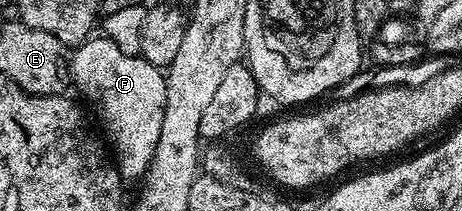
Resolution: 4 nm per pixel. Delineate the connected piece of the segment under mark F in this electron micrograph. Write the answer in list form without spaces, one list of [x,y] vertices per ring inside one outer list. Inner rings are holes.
[[[104,35],[90,36],[88,41],[76,46],[74,53],[77,54],[71,57],[72,84],[77,84],[78,91],[97,108],[122,182],[140,182],[148,174],[163,131],[167,103],[166,74],[143,56],[125,53]]]

